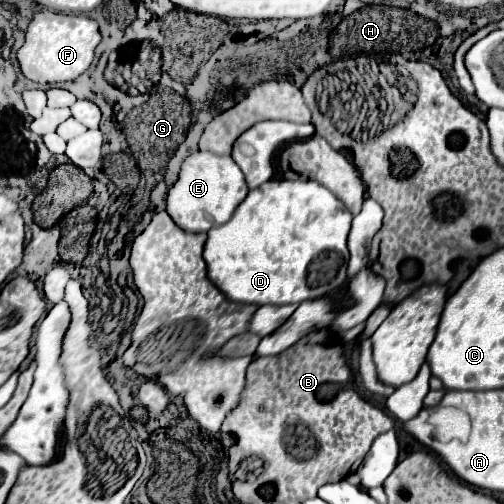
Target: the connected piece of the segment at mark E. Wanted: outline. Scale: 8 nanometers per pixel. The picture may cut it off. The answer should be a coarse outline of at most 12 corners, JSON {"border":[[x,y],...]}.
{"border":[[194,152],[168,190],[186,232],[228,222],[246,194],[232,156]]}

